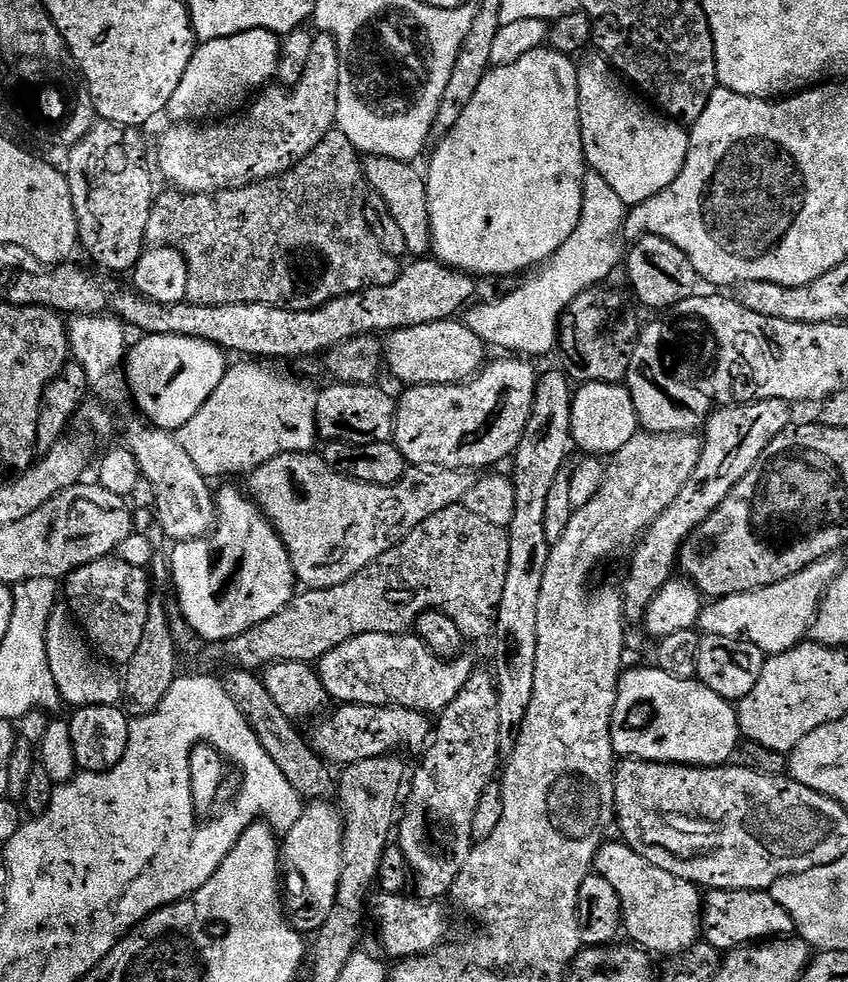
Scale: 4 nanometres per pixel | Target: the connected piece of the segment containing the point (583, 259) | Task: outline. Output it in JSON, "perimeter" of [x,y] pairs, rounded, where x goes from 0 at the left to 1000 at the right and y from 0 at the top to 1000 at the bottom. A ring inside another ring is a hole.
{"perimeter":[[[702,177],[690,178],[686,222],[682,226],[677,238],[672,238],[672,242],[667,242],[667,246],[653,258],[651,264],[631,278],[633,281],[629,285],[623,285],[614,293],[597,298],[591,305],[580,305],[577,310],[558,309],[546,319],[546,329],[551,330],[554,336],[559,336],[559,340],[564,340],[564,344],[568,344],[572,351],[580,353],[581,350],[585,354],[596,354],[599,357],[596,359],[599,360],[612,360],[618,365],[629,365],[627,363],[644,362],[650,354],[652,357],[658,350],[660,324],[672,312],[672,308],[677,308],[677,303],[682,303],[682,299],[686,299],[693,293],[711,290],[716,286],[712,284],[730,269],[732,272],[733,262],[738,257],[737,249],[733,247],[737,219],[738,209],[729,198],[724,198],[724,193],[719,193],[715,181]]]}

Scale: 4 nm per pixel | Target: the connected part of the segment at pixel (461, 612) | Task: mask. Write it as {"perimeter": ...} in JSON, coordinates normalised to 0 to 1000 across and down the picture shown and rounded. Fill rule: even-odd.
{"perimeter":[[[546,512],[517,519],[498,536],[483,540],[469,556],[455,560],[436,576],[428,578],[417,589],[388,599],[370,599],[346,606],[344,612],[323,629],[295,637],[285,646],[270,652],[250,654],[244,657],[245,668],[250,672],[265,672],[274,680],[289,682],[310,682],[328,674],[376,674],[394,658],[422,650],[422,646],[465,646],[480,645],[500,623],[525,623],[535,629],[540,642],[553,653],[579,649],[585,637],[587,617],[592,613],[592,600],[597,597],[597,580],[601,580],[601,552],[598,541],[579,532],[572,532],[558,523]]]}

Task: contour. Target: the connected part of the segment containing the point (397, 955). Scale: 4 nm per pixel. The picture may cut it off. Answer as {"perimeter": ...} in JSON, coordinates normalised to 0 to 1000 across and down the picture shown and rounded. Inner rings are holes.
{"perimeter":[[[448,908],[438,918],[436,933],[443,936],[443,949],[448,952],[448,961],[454,969],[452,973],[463,974],[463,979],[471,980],[486,974],[501,974],[518,965],[529,956],[528,929],[524,923],[520,918],[496,916],[486,910]]]}

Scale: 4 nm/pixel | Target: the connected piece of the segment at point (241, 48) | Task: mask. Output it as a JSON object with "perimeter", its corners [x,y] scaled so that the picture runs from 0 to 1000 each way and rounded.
{"perimeter":[[[290,31],[271,39],[239,42],[224,59],[224,67],[219,67],[219,75],[215,75],[205,100],[200,100],[196,111],[199,123],[245,124],[282,115],[298,95],[324,78],[330,62],[330,43],[331,38],[318,31]]]}

